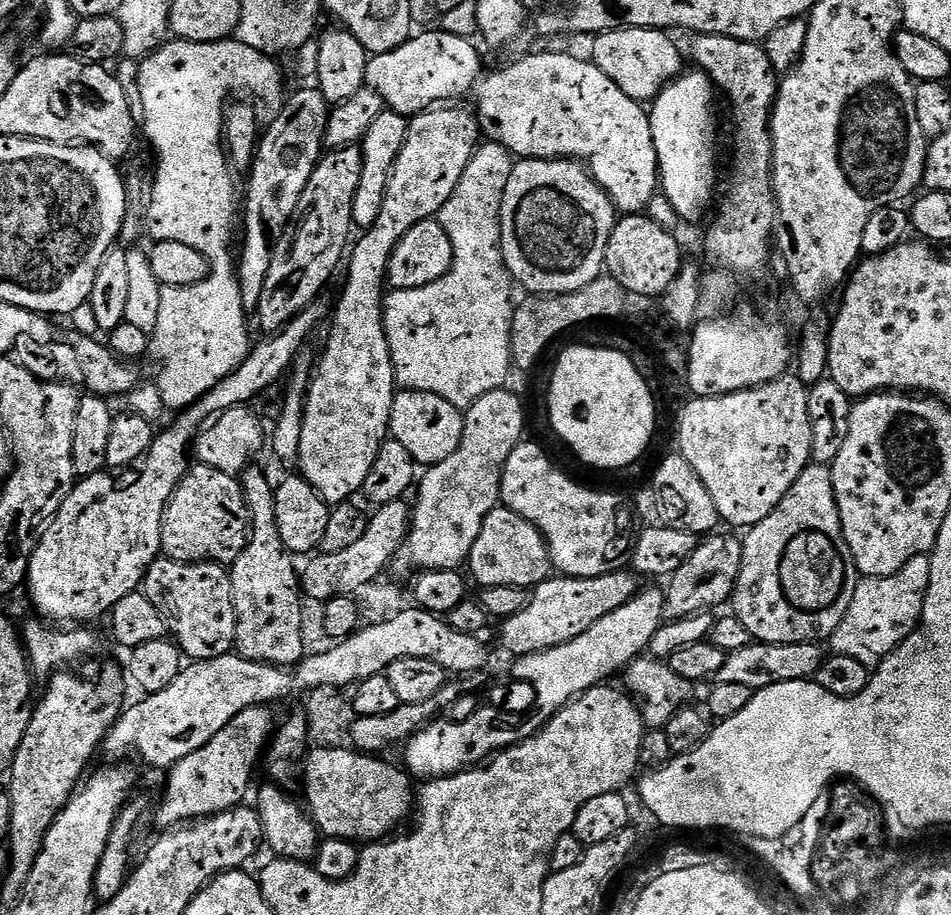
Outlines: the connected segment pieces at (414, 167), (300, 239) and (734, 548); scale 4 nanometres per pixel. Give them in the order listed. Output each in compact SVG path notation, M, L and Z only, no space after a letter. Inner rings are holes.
M437 106L409 119L408 137L394 162L378 220L357 244L355 241L351 245L346 260L348 281L340 301L334 304L330 316L332 329L308 385L302 446L298 446L299 475L330 506L351 501L355 497L352 495L363 489L378 450L390 436L390 410L398 385L384 329L388 263L394 246L398 246L410 226L439 217L481 143L480 121L475 111L460 107L464 106Z
M355 144L325 151L316 163L306 190L302 190L302 198L298 198L298 210L294 210L288 228L272 252L270 274L266 286L262 286L262 298L255 311L265 333L280 333L306 306L321 299L320 291L331 282L336 267L339 264L341 267L350 248L348 235L354 232L352 207L361 178L362 154Z
M705 535L677 572L667 577L668 588L663 589L665 621L690 618L700 612L711 613L712 608L718 607L719 604L727 605L731 601L742 566L744 542L739 535L720 535Z

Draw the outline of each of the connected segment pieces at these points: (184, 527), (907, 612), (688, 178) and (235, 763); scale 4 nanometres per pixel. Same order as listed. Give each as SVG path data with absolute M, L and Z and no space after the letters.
M197 463L189 467L172 499L168 501L162 522L160 547L169 560L181 560L187 564L211 560L231 566L246 546L249 527L241 481L208 464Z
M915 556L898 574L861 579L850 601L850 610L842 618L842 626L830 638L831 651L846 658L858 658L858 662L875 670L918 627L930 586L931 565L928 556Z
M688 70L667 84L650 104L648 121L660 167L658 188L684 222L698 219L708 203L710 208L718 188L715 95L712 80L705 72Z
M271 707L242 710L238 718L230 718L202 750L186 754L167 773L168 785L164 788L164 801L160 804L160 813L156 820L164 830L171 830L185 822L203 820L205 816L215 816L231 808L241 807L245 803L248 783L252 780L252 771L260 760L260 751L265 751L274 735Z

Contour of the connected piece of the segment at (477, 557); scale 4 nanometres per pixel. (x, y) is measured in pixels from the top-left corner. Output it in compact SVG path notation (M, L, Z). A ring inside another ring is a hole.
M498 506L490 510L490 514L486 514L486 522L482 522L482 534L478 534L470 550L466 568L470 576L472 571L471 579L476 579L481 589L518 586L531 590L549 579L553 571L552 559L544 536L526 518L503 506Z

